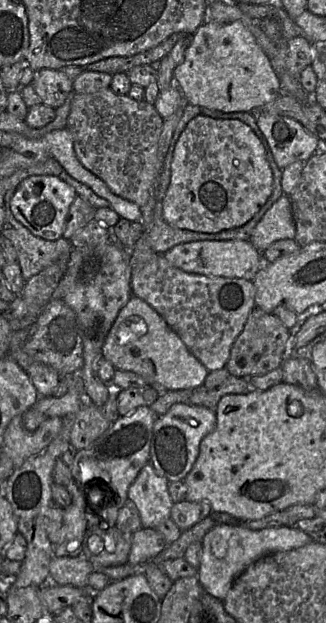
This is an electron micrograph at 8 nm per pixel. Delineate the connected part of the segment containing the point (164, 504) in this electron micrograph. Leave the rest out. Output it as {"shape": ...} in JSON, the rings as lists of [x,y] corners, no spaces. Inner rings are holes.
{"shape":[[[148,462],[139,471],[128,489],[131,500],[140,515],[144,528],[154,528],[170,518],[173,501],[168,493],[169,480],[158,475]]]}

